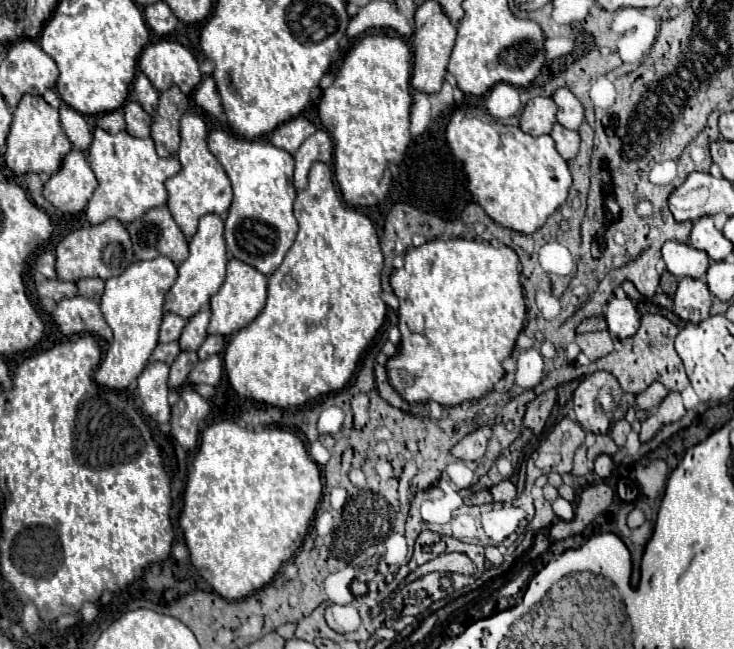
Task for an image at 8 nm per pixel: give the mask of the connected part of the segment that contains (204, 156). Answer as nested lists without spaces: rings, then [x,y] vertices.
[[[184,113],[180,119],[180,149],[178,159],[182,161],[180,173],[166,179],[168,209],[186,237],[192,237],[198,229],[198,219],[208,213],[224,215],[232,203],[232,187],[216,157],[206,147],[206,125],[198,115]]]

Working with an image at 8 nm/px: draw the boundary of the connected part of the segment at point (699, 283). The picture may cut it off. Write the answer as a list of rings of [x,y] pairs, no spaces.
[[[680,279],[674,295],[674,313],[690,323],[700,323],[710,315],[712,295],[702,279]]]

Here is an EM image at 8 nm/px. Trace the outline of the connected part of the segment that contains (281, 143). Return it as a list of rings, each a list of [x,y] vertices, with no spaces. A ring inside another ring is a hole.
[[[296,117],[296,119],[290,119],[290,121],[282,123],[280,127],[276,127],[274,133],[272,133],[272,137],[270,137],[270,141],[276,147],[280,147],[280,149],[288,151],[290,155],[294,155],[296,149],[302,145],[302,141],[306,137],[310,137],[314,131],[316,129],[314,129],[314,125],[308,119]]]

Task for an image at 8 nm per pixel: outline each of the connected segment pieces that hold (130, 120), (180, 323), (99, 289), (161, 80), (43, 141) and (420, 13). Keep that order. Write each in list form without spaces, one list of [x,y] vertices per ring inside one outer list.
[[[128,101],[124,107],[126,117],[126,133],[134,137],[148,137],[150,135],[150,115],[140,107],[136,101]]]
[[[164,313],[164,319],[162,319],[162,325],[160,325],[160,337],[158,341],[160,343],[170,343],[170,341],[176,341],[182,333],[186,325],[186,319],[180,317],[180,315],[174,315],[174,313]]]
[[[80,279],[76,283],[78,287],[78,295],[80,297],[86,297],[90,301],[100,301],[102,293],[104,293],[104,281],[102,279]]]
[[[174,41],[146,45],[138,59],[138,67],[158,91],[178,85],[182,93],[190,93],[202,79],[194,55]]]
[[[24,95],[14,109],[14,119],[10,125],[10,133],[6,139],[6,165],[16,173],[44,173],[52,175],[60,169],[62,159],[72,149],[70,141],[66,139],[60,121],[58,121],[58,109],[50,107],[42,97],[38,95]]]
[[[422,1],[418,5],[414,15],[414,35],[412,35],[412,47],[414,47],[414,65],[412,65],[412,77],[410,85],[416,91],[422,93],[438,93],[446,75],[446,65],[450,51],[454,47],[456,39],[456,25],[450,23],[450,19],[442,13],[440,5],[436,1]]]

